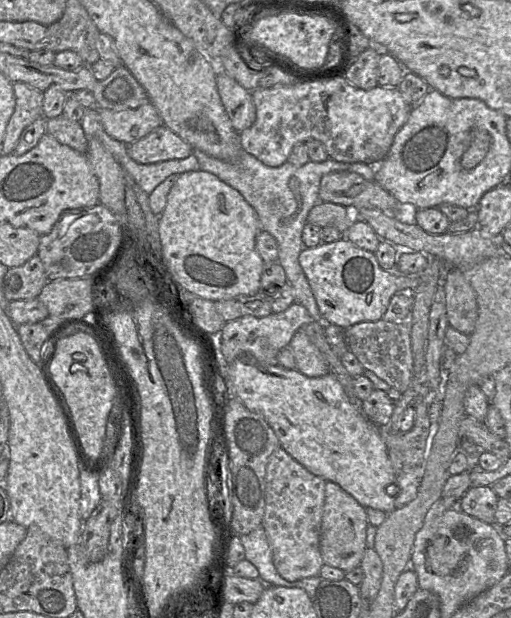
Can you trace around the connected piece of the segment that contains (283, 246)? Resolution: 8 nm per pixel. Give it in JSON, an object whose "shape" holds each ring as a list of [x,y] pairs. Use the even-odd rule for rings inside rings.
{"shape":[[[243,148],[240,157],[236,161],[223,161],[199,149],[194,149],[193,155],[200,164],[200,170],[216,175],[236,189],[254,208],[262,229],[269,232],[276,239],[278,245],[277,262],[283,267],[287,281],[295,291],[295,300],[307,309],[313,320],[320,322],[322,325],[325,320],[321,316],[308,280],[298,261],[300,252],[305,248],[301,237],[303,228],[308,222],[307,217],[310,210],[320,201],[320,182],[324,175],[338,171],[350,171],[361,175],[367,180],[374,181],[377,165],[361,162],[346,163],[328,158],[324,162],[310,160],[300,167],[293,165],[289,161],[278,167],[270,167]],[[292,176],[296,176],[300,181],[300,194],[294,194],[288,186],[288,181]]]}

